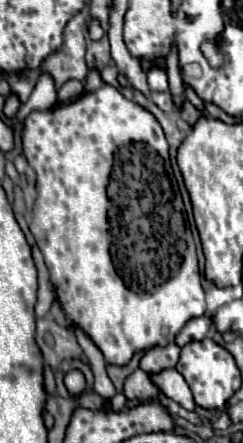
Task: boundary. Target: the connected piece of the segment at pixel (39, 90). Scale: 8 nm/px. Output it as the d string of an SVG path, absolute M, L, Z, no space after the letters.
M42 73L34 85L34 91L30 95L30 99L20 107L18 111L18 119L22 121L24 117L28 117L32 113L32 109L36 111L46 111L52 109L58 103L56 97L56 87L54 87L54 79L48 73Z

